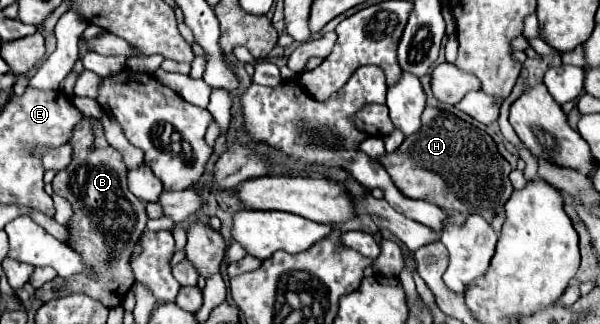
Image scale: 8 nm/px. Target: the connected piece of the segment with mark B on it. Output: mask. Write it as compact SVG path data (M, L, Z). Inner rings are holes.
M83 118L73 130L73 162L57 172L53 190L61 194L73 206L73 222L69 222L71 248L81 254L85 266L97 270L97 278L85 278L85 274L73 274L67 278L67 294L85 294L99 300L107 308L115 308L123 302L125 294L133 286L135 278L129 270L129 258L133 246L139 242L145 224L145 202L137 200L127 188L127 166L121 154L113 148L95 148L95 134L91 120Z

